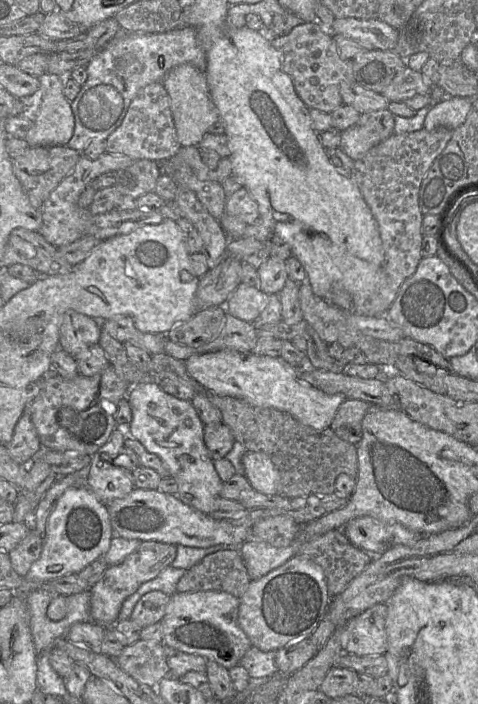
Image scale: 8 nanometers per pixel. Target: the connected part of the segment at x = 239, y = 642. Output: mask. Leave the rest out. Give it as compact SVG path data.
M175 592L161 619L163 644L179 651L200 655L230 670L240 664L252 644L238 623L240 600L227 592Z

